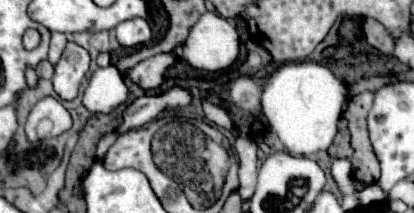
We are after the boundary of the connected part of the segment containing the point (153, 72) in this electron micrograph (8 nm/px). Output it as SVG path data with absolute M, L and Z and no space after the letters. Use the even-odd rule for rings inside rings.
M163 52L163 54L151 56L151 58L139 62L131 70L127 70L125 76L129 76L143 90L153 90L163 82L163 74L173 62L175 62L175 56L171 52Z

